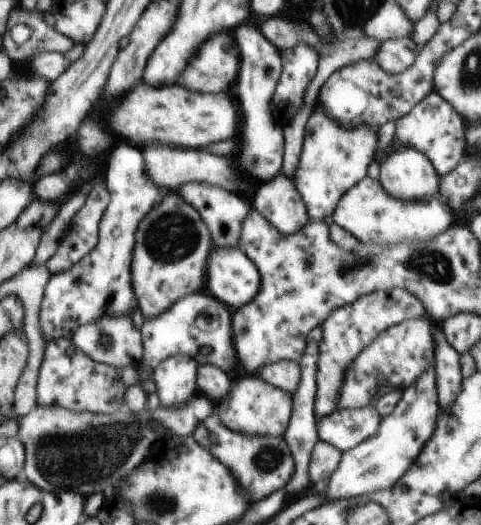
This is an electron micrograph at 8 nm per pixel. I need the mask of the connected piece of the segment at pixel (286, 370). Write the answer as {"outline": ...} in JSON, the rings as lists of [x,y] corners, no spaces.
{"outline":[[[279,360],[275,364],[259,368],[257,375],[271,386],[295,396],[301,380],[301,366],[298,361]]]}

